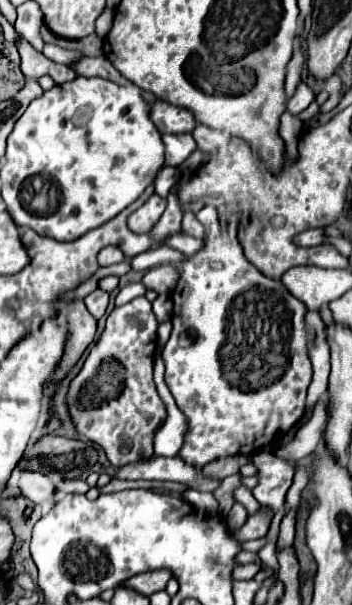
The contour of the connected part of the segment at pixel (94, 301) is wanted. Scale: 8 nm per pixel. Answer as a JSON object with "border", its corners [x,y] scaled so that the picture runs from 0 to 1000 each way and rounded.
{"border":[[[273,478],[273,481],[261,481],[261,484],[239,494],[239,501],[244,501],[250,514],[261,517],[261,524],[284,527],[284,524],[295,521],[295,514],[301,514],[301,507],[307,507],[310,502],[310,489],[307,483],[290,481],[290,478]]]}

